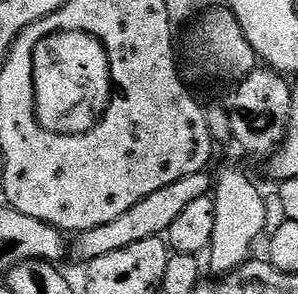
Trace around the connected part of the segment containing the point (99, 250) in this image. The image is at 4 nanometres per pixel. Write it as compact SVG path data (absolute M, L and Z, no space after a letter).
M202 172L183 176L183 180L175 180L175 184L167 184L167 188L159 188L159 192L151 192L151 196L143 196L139 204L131 204L123 216L111 220L111 224L99 224L99 228L82 230L76 235L77 243L72 243L71 258L80 264L91 260L99 260L99 256L108 256L110 252L119 252L119 248L128 248L131 244L139 244L139 240L160 238L168 235L173 221L178 218L194 200L210 197L211 178Z

